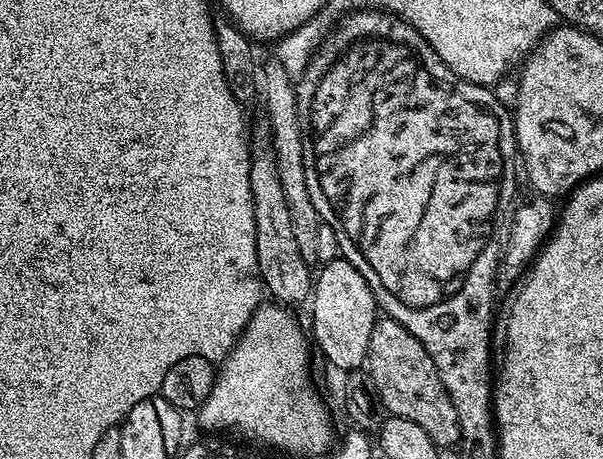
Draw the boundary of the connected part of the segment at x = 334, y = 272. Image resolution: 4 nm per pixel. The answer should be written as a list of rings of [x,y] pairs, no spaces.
[[[334,256],[319,274],[317,271],[312,282],[312,301],[309,306],[314,313],[312,342],[317,353],[319,350],[342,372],[359,369],[366,361],[368,340],[372,336],[372,328],[376,321],[374,293],[372,288],[368,288],[364,276],[360,276],[360,272],[352,268],[347,258]]]

